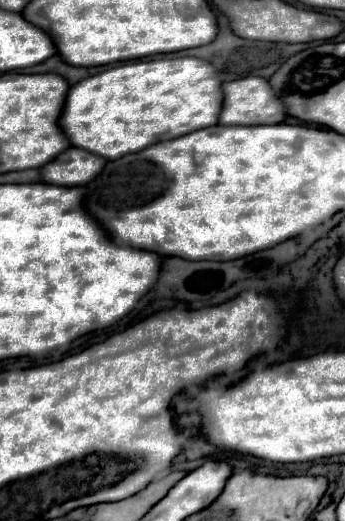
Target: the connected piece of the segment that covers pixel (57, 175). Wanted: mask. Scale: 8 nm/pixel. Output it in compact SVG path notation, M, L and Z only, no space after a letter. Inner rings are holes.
M67 149L55 161L47 163L41 169L43 183L53 185L87 185L91 183L107 165L107 161L95 153L87 153L85 149Z

